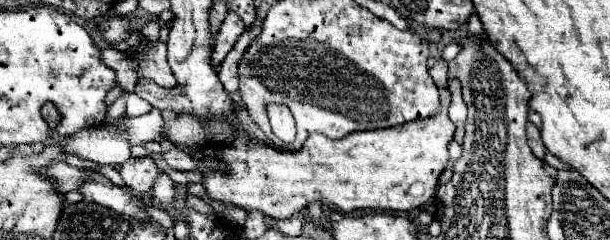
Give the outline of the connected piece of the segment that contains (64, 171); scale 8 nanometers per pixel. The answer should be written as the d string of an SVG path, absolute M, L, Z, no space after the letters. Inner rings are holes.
M54 162L50 168L44 168L46 170L46 176L50 178L52 176L52 180L56 182L56 186L58 186L58 190L62 190L64 194L68 192L68 190L76 190L78 188L78 184L84 180L84 172L82 170L78 170L78 168L72 168L72 166L68 166L68 164L64 164L64 162Z

